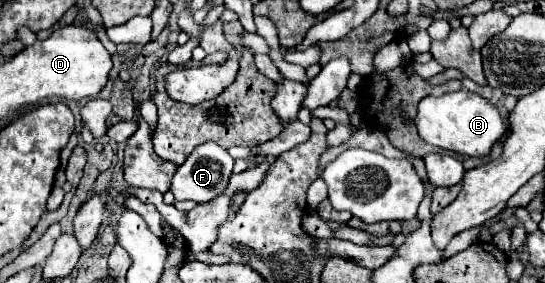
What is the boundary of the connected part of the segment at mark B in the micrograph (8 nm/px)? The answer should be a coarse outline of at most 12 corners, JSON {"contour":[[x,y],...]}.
{"contour":[[467,89],[419,101],[425,143],[489,155],[509,121]]}

